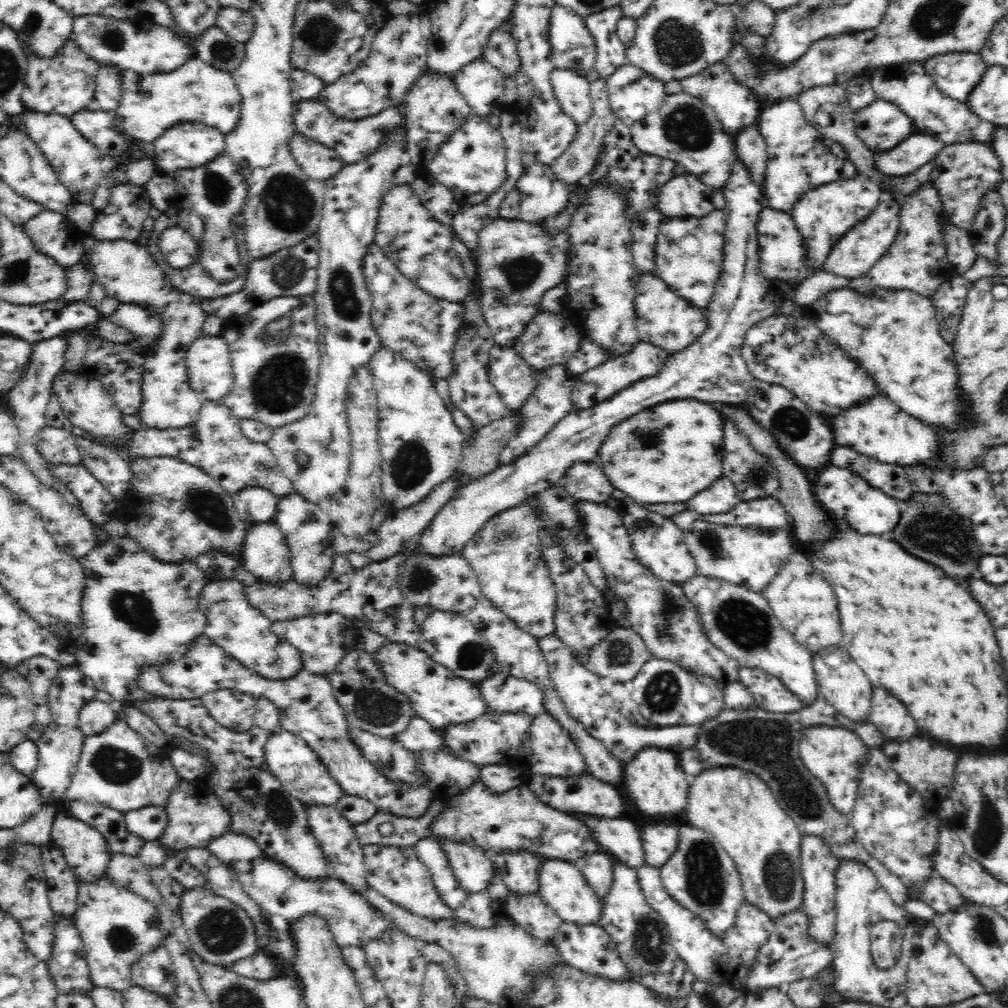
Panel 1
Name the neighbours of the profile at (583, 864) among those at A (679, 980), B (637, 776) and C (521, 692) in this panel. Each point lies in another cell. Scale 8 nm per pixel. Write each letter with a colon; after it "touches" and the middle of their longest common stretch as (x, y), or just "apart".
A: apart
B: apart
C: apart

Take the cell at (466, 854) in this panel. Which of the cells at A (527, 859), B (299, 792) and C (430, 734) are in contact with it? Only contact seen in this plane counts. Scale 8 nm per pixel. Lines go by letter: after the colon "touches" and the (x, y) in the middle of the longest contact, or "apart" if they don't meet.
A: touches (492, 861)
B: apart
C: apart

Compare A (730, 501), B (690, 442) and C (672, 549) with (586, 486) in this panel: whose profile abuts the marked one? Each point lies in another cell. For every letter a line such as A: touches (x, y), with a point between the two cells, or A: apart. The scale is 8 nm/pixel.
A: apart
B: touches (607, 476)
C: touches (609, 495)

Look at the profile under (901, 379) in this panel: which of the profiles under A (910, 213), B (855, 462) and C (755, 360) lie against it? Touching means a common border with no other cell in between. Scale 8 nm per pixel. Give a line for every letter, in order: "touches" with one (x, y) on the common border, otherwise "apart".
A: touches (887, 289)
B: apart
C: touches (845, 353)

